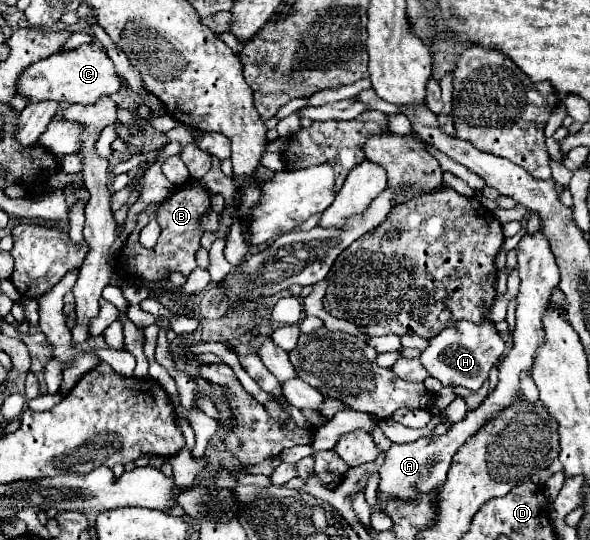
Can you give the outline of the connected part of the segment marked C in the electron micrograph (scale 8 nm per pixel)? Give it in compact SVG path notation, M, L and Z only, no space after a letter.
M96 43L80 45L78 49L72 51L60 51L54 53L34 65L30 65L20 81L18 81L18 93L28 97L30 103L34 101L44 101L44 99L54 99L54 101L68 101L68 103L82 103L82 105L92 105L104 95L114 95L124 87L124 81L120 79L112 59L106 55L102 47Z

